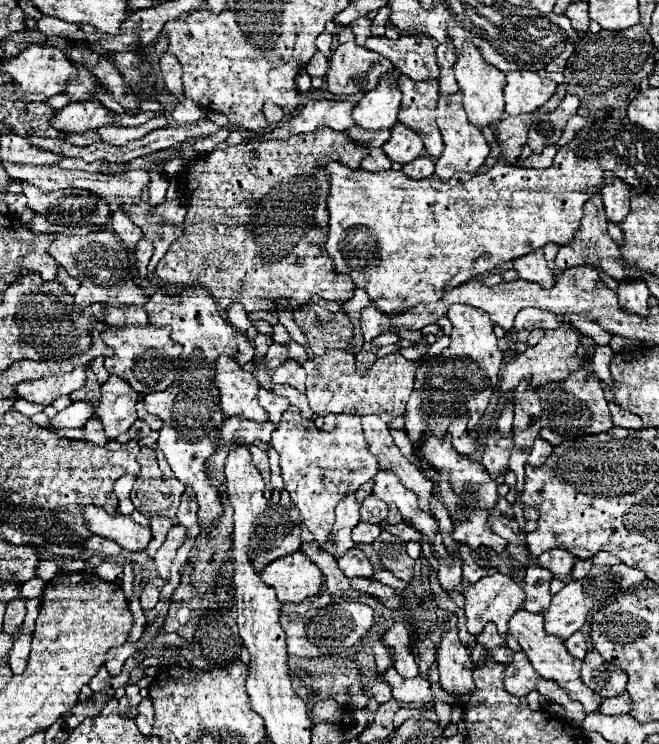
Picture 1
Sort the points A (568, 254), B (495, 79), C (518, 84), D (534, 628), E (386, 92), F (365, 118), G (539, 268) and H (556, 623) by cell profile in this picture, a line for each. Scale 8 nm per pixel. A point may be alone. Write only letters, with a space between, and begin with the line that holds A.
A
B
C
D
E F
G
H

